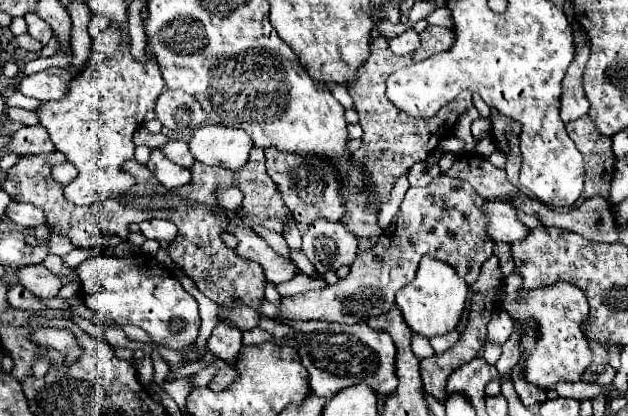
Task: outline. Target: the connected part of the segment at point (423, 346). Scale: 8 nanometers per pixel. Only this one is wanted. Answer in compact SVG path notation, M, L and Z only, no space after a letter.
M413 333L413 353L419 357L419 359L425 359L425 357L431 357L433 355L433 347L429 345L429 339L425 339L425 337L417 337L415 333Z

